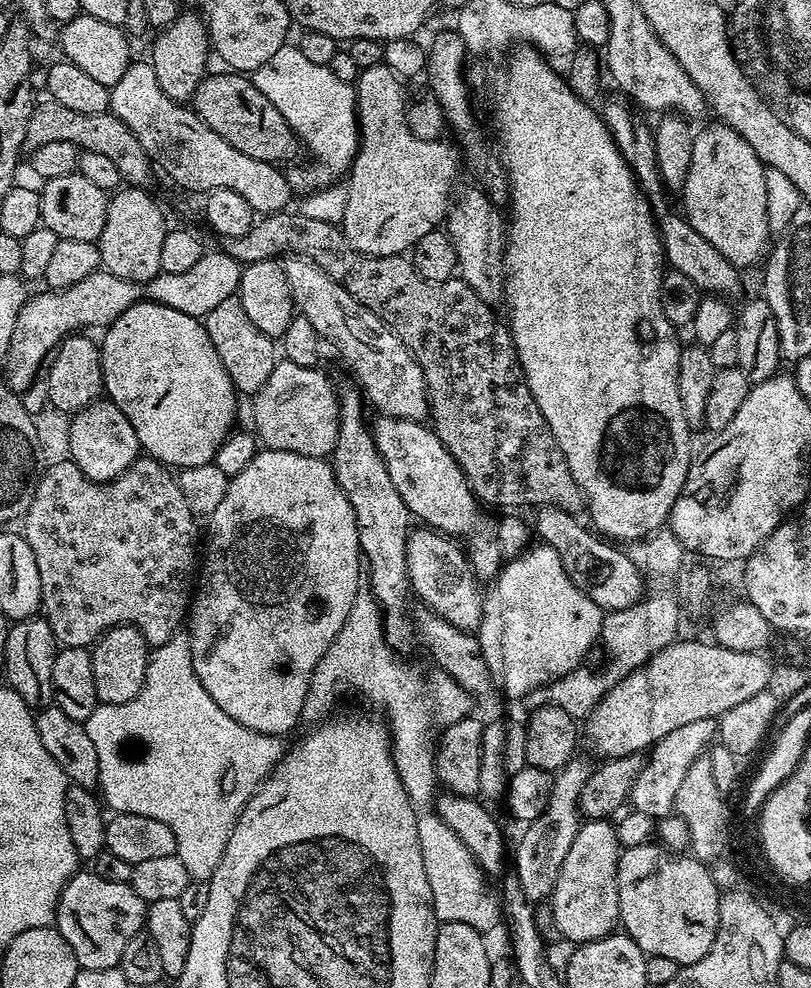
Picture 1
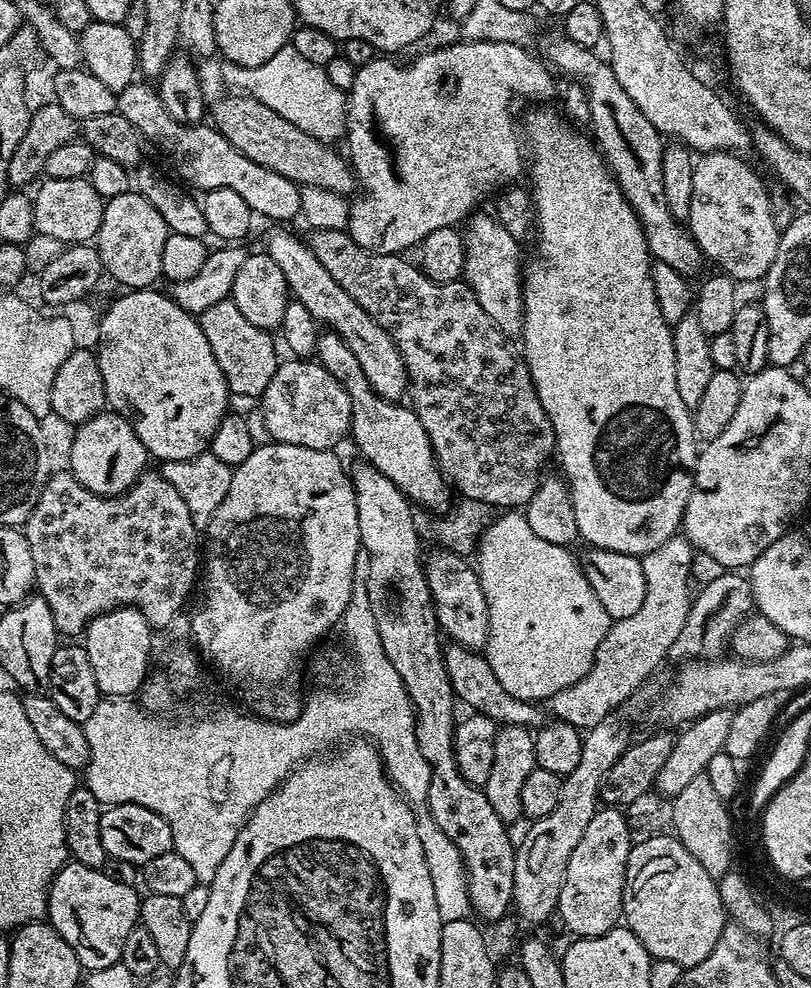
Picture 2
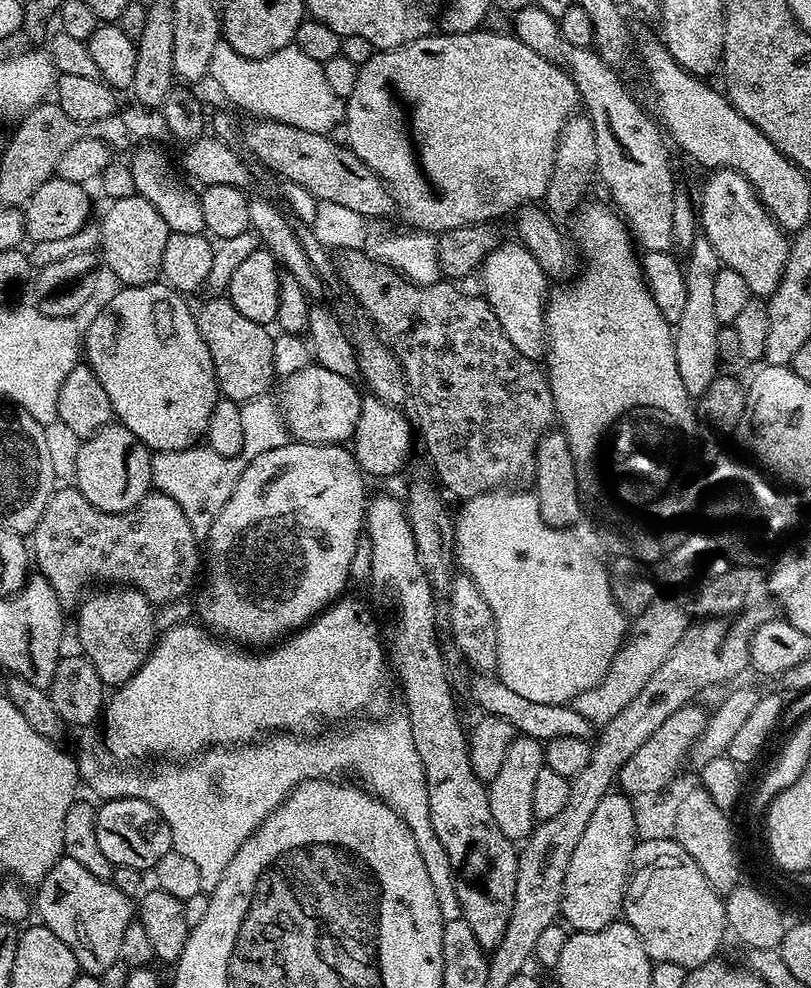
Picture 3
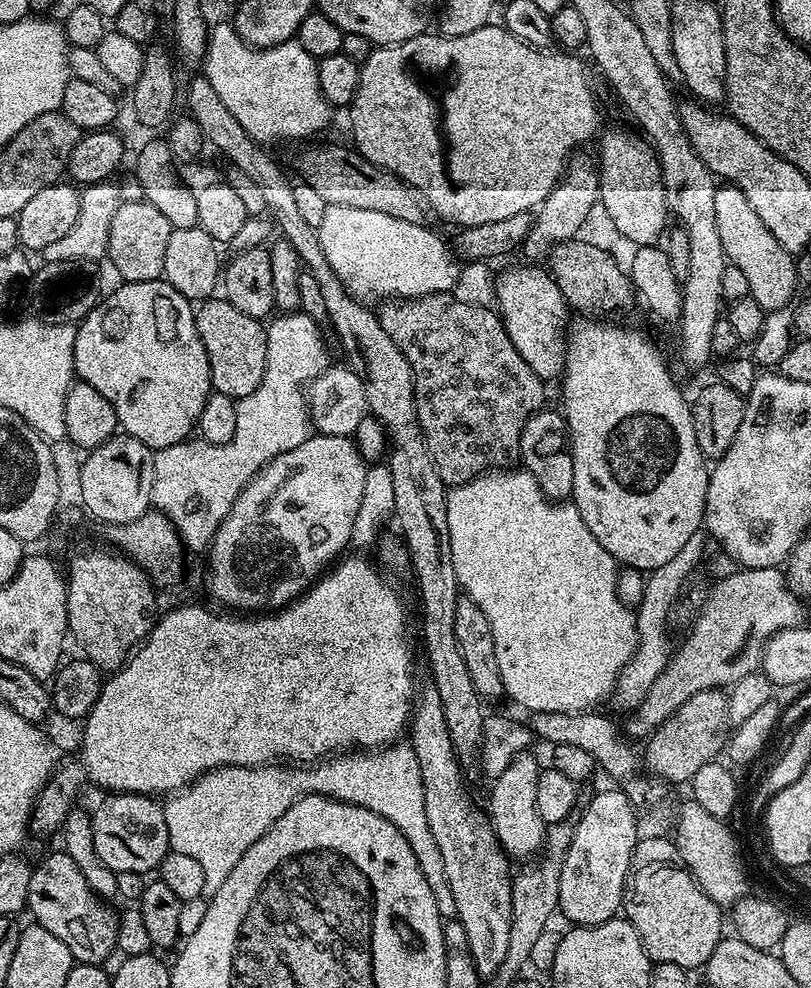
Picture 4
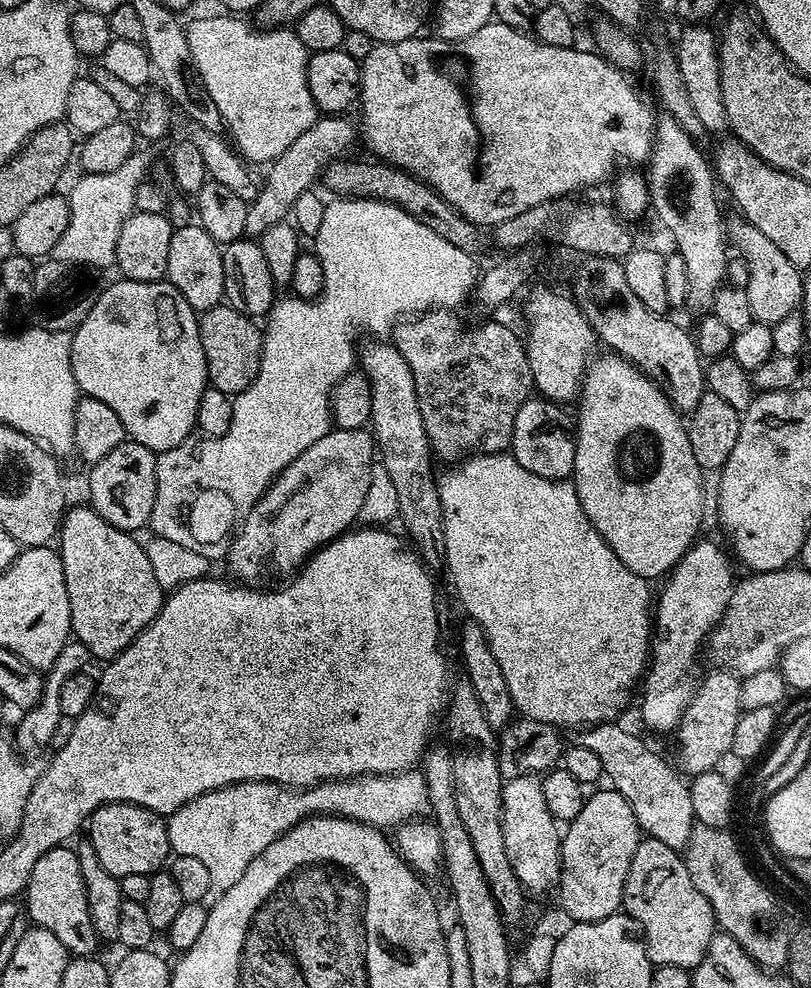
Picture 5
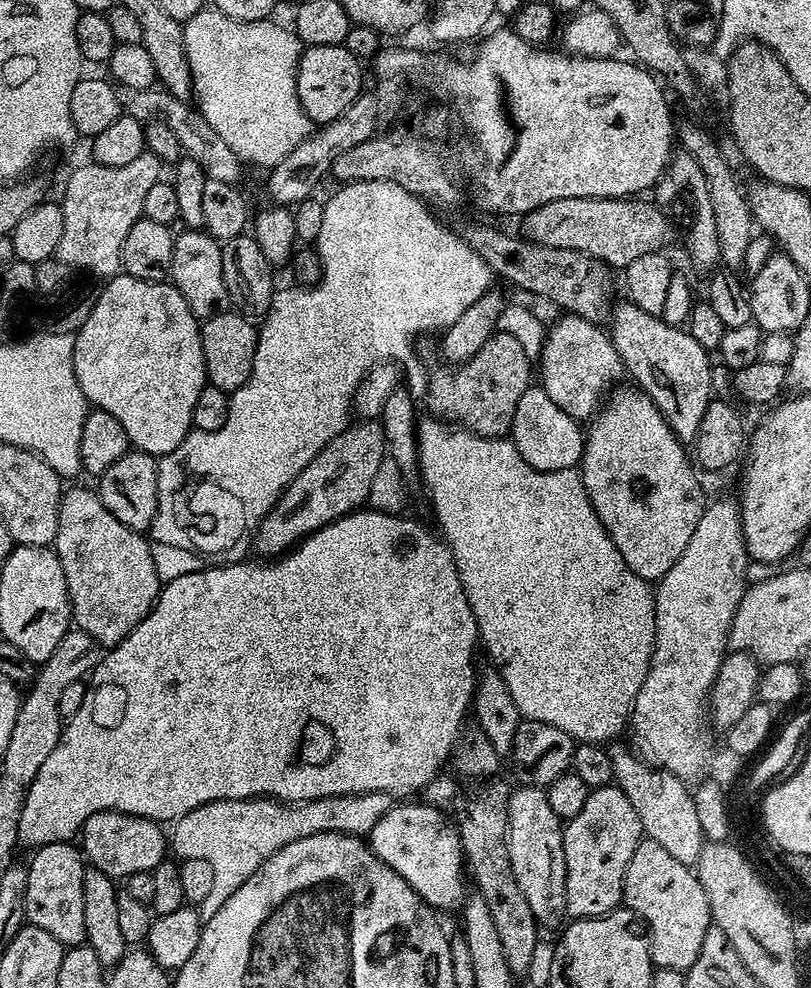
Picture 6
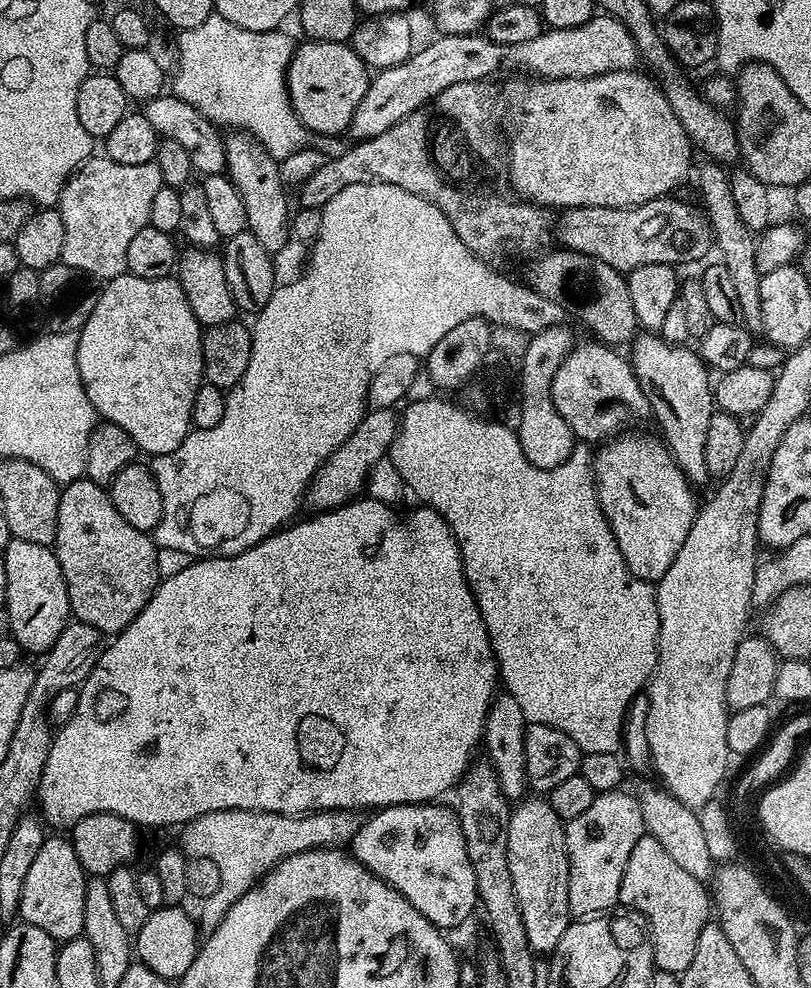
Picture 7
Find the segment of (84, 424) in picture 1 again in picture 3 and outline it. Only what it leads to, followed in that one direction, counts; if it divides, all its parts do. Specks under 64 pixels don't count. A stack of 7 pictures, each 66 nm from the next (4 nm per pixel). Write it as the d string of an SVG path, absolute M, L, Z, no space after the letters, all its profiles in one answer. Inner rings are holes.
M113 422L87 437L78 450L74 486L103 512L125 512L147 496L152 483L152 452L126 425Z

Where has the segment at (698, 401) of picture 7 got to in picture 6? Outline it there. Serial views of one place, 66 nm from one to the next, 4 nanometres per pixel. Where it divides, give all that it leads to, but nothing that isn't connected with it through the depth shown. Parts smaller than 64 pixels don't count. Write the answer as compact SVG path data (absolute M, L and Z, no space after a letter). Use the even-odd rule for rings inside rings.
M617 303L610 312L610 325L612 324L610 335L614 350L618 350L624 363L625 373L629 377L632 375L636 379L633 380L635 387L645 392L654 402L654 406L658 406L662 418L666 418L670 430L674 430L674 434L681 442L695 441L698 426L702 424L702 414L706 414L706 406L710 406L714 398L714 392L712 392L713 357L683 327L670 326L659 316L646 314L646 310L642 310L637 304L623 303Z

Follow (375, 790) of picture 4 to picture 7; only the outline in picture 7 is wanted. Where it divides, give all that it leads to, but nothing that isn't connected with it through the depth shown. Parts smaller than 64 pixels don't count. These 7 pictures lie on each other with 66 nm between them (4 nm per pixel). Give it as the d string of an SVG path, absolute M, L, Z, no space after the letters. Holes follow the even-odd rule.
M218 810L210 814L202 814L194 818L189 824L183 825L178 841L179 847L189 858L210 858L214 866L218 866L218 890L210 898L206 898L199 905L198 924L205 933L213 932L222 922L226 910L242 898L260 881L265 874L276 868L286 858L294 854L302 854L306 850L315 848L334 848L351 845L354 834L360 829L361 817L355 811L351 812L307 812L304 816L287 816L273 812L255 812L254 810Z

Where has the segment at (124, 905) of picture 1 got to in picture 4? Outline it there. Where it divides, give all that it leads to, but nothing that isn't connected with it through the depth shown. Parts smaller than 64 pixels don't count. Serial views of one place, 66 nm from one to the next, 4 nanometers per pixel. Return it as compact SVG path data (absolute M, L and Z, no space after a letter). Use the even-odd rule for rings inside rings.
M63 850L50 853L40 865L37 863L33 867L27 911L32 911L31 919L35 923L66 942L73 961L103 965L104 959L116 952L118 916L107 906L101 896L90 888L90 883L86 882L74 860Z

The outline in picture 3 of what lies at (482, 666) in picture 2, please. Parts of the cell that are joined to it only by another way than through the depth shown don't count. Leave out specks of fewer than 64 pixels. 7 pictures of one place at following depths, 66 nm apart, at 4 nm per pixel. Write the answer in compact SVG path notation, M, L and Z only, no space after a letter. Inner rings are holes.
M476 674L472 680L472 700L481 709L479 710L485 716L494 718L503 718L505 722L510 722L510 726L516 728L521 736L529 736L541 742L547 742L554 738L578 738L579 740L588 740L593 735L594 726L582 714L573 710L569 703L567 704L547 704L546 702L530 702L530 698L522 698L514 694L495 675Z

